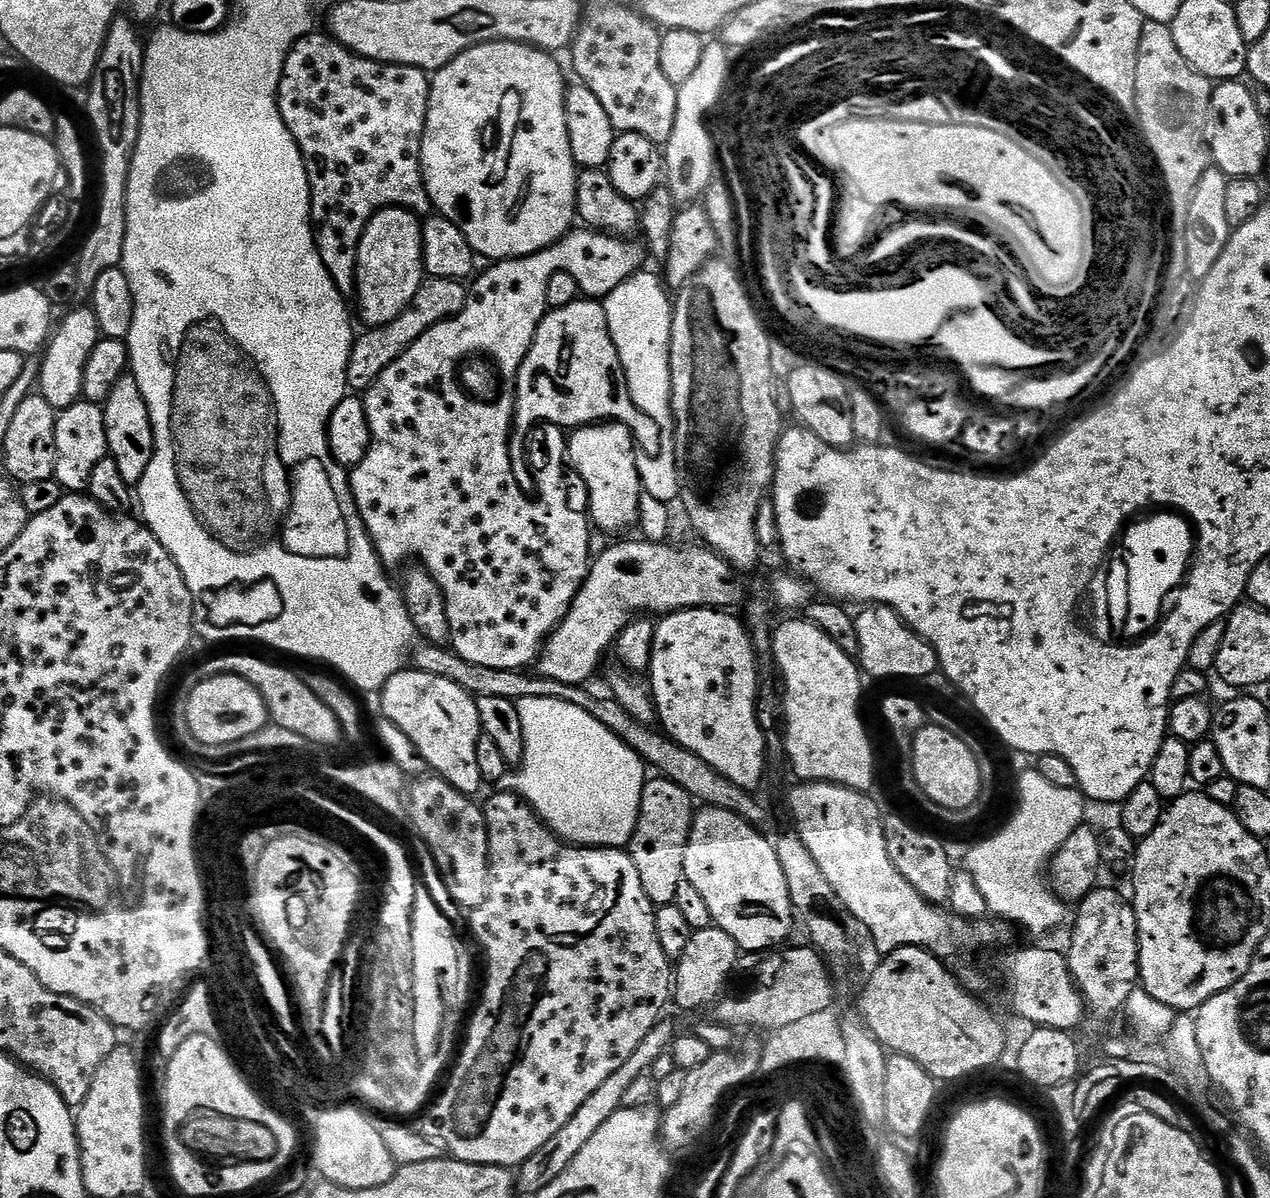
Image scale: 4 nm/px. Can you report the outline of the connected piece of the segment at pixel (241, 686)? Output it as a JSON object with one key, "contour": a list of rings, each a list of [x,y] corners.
{"contour":[[[212,676],[200,684],[191,685],[190,691],[188,705],[184,708],[184,720],[188,723],[187,735],[198,742],[210,746],[238,742],[262,731],[269,723],[268,707],[262,694],[240,676]]]}

